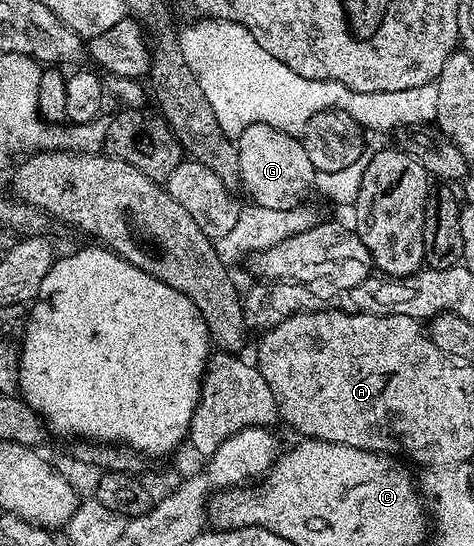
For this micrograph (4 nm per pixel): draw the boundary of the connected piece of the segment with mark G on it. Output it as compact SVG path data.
M260 122L244 130L236 139L236 144L241 183L253 204L263 208L293 209L306 201L305 193L313 190L315 171L300 137Z

